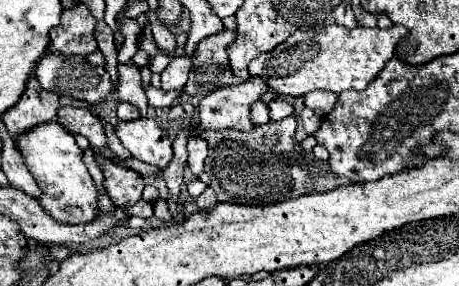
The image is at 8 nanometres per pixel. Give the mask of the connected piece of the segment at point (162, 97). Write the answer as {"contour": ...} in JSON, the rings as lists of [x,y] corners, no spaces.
{"contour":[[[151,85],[145,91],[147,91],[147,99],[149,99],[151,107],[167,107],[175,101],[175,97],[183,95],[183,89],[181,91],[161,91],[161,89],[155,89]]]}

